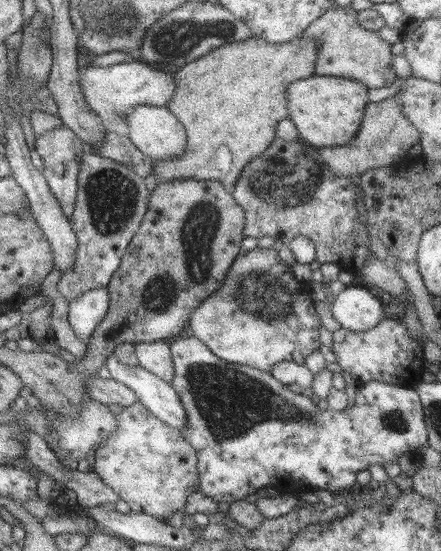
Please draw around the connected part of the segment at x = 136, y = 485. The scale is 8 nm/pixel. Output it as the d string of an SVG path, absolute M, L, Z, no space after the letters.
M138 401L122 407L115 416L116 431L96 448L93 472L105 486L115 491L121 502L128 504L131 512L143 513L153 518L170 519L174 512L185 508L186 498L199 490L196 451L180 435L179 430L158 420Z

